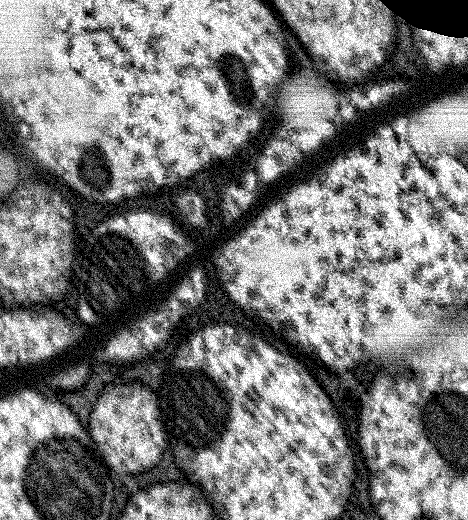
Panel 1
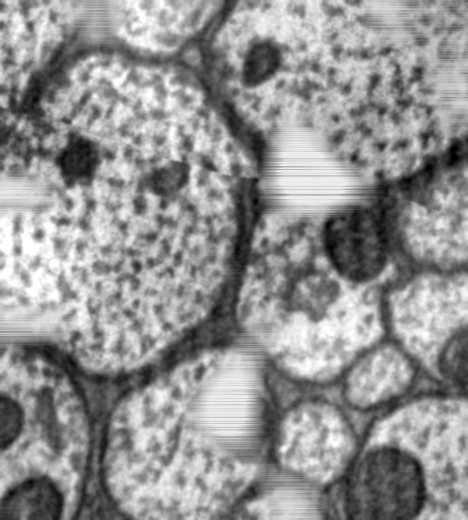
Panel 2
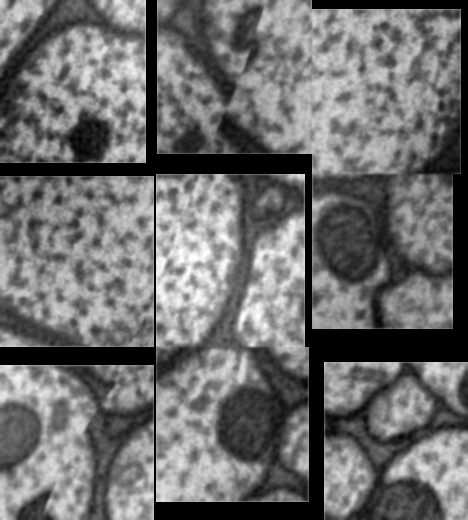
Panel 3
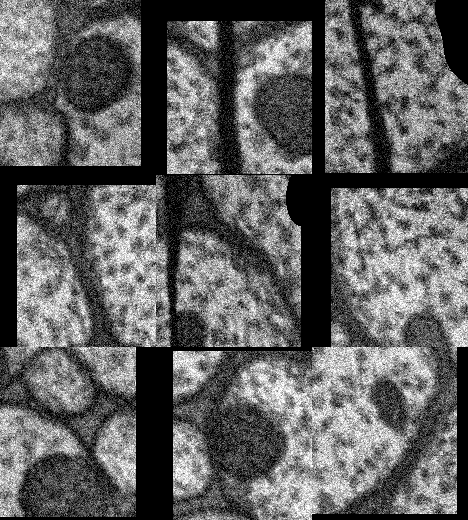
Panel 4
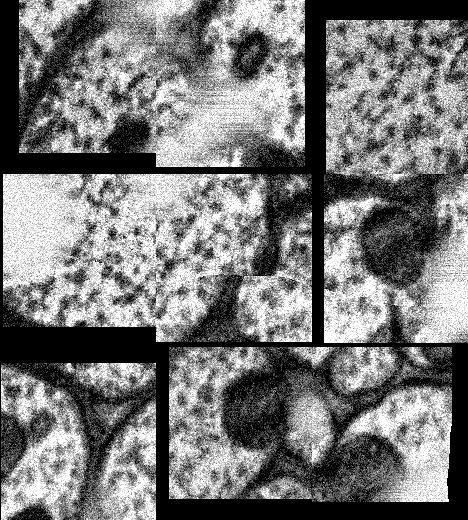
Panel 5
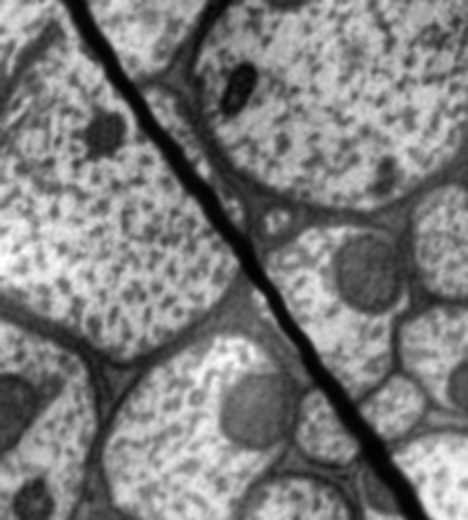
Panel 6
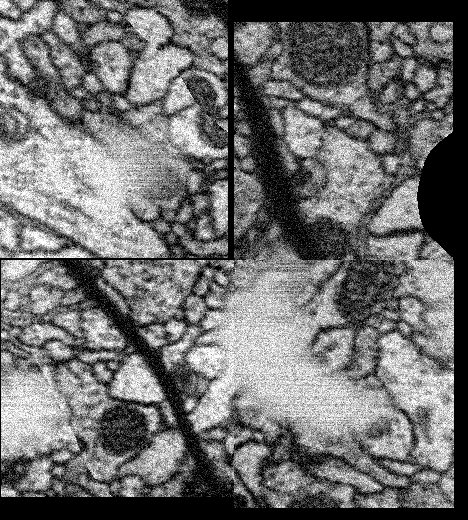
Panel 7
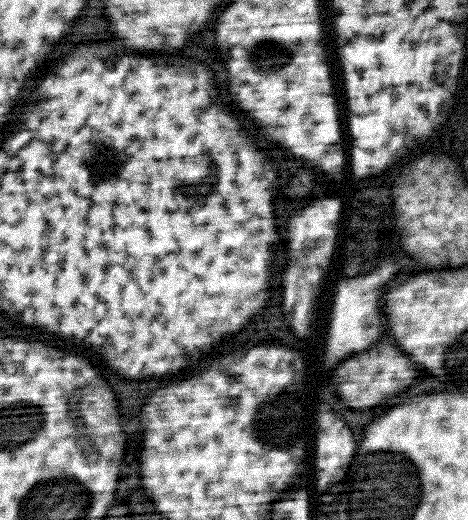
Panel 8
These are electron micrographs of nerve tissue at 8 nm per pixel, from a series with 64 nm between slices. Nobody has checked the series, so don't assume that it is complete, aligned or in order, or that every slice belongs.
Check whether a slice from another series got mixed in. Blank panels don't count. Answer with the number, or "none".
7

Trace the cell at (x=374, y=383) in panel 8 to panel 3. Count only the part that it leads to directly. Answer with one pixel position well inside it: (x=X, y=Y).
(x=406, y=406)

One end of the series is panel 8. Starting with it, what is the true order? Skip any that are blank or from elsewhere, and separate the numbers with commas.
8, 2, 3, 5, 6, 1, 4

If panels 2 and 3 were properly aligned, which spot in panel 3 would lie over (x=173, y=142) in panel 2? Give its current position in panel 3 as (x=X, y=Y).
(x=165, y=105)

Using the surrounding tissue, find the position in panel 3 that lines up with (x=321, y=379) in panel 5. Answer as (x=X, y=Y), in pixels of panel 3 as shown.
(x=358, y=425)

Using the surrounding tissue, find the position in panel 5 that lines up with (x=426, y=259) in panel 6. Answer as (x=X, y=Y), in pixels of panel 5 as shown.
(x=447, y=235)

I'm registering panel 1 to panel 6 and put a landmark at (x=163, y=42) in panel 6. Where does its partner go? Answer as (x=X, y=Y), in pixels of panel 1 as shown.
(x=318, y=42)

